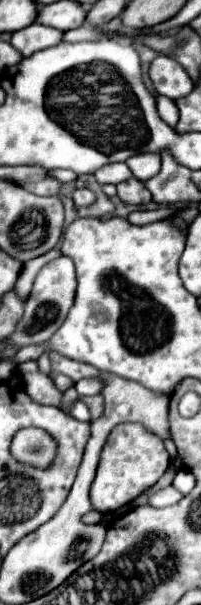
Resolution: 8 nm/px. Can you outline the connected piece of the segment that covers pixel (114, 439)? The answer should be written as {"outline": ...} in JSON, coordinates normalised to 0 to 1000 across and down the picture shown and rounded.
{"outline":[[[582,701],[552,711],[532,734],[502,747],[502,764],[463,797],[493,807],[463,807],[453,800],[463,843],[542,850],[562,843],[632,836],[632,830],[662,830],[821,783],[841,762],[841,749],[821,744],[801,724],[731,714],[701,701]]]}

